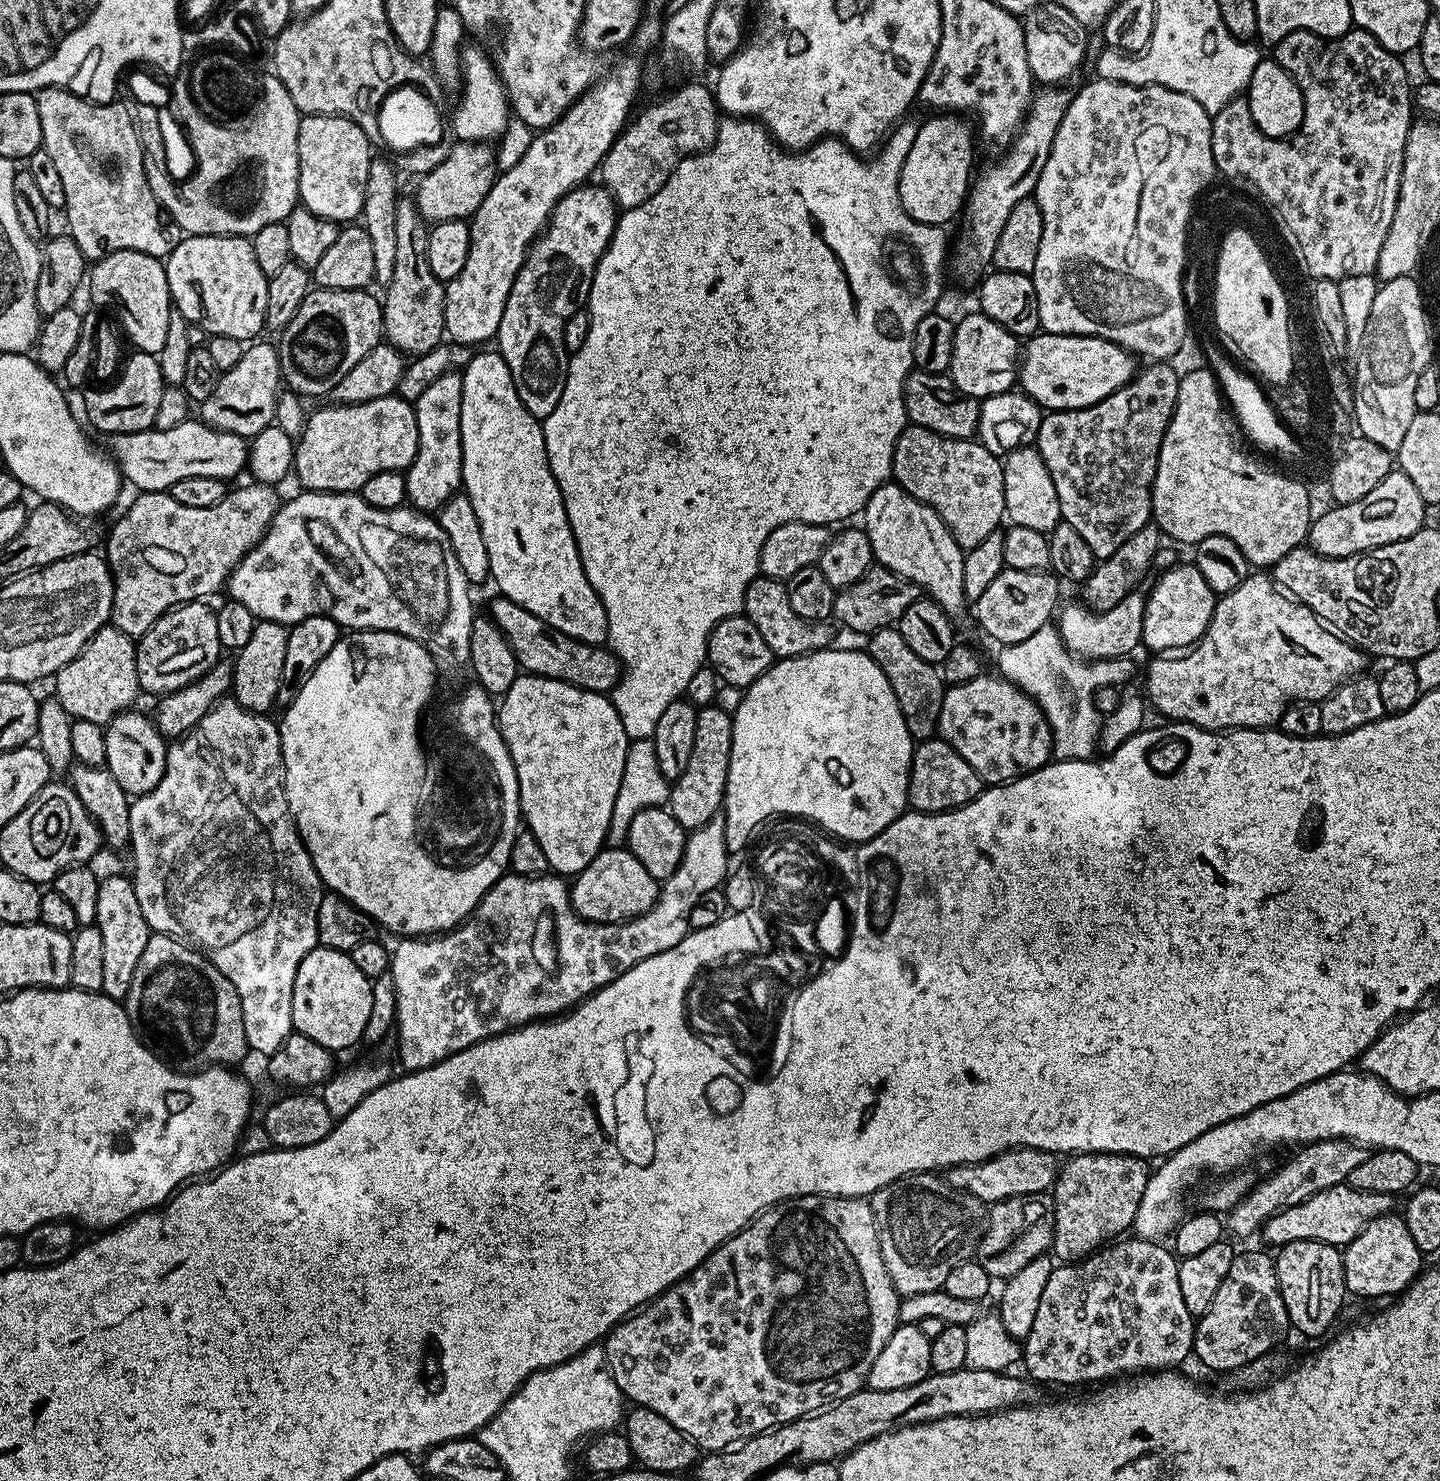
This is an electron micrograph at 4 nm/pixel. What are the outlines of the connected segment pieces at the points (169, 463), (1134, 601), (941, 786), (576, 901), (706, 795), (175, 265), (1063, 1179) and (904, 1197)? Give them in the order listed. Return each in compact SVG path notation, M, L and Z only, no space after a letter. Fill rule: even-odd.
M199 418L183 420L178 426L170 426L170 430L153 427L146 432L117 432L109 440L112 441L106 448L116 461L121 477L127 483L129 480L140 492L168 492L174 482L182 482L182 478L218 478L225 482L231 481L231 476L247 469L250 455L250 444L245 437L211 428Z
M1137 590L1131 592L1126 598L1122 598L1122 602L1118 602L1118 606L1105 612L1093 612L1080 602L1068 605L1065 603L1058 612L1058 627L1064 645L1074 653L1083 654L1088 658L1105 660L1135 653L1135 648L1139 649L1142 644L1145 599L1145 593Z
M943 738L919 741L912 750L912 765L908 775L908 802L918 812L949 812L969 804L986 785L974 771L974 766L947 744Z
M608 846L592 859L586 870L576 873L570 884L570 895L572 909L582 919L595 924L623 924L655 906L660 884L627 847Z
M715 706L701 707L697 714L694 746L681 776L671 781L667 809L685 830L701 828L724 807L726 774L730 766L730 746L734 742L733 713Z
M185 235L184 241L181 244L177 243L172 251L166 257L164 269L166 270L166 278L170 286L170 294L172 295L172 302L174 308L184 315L189 325L195 326L197 324L200 328L205 328L205 333L213 336L225 336L226 338L238 338L245 342L251 341L259 332L265 331L264 326L264 311L266 310L266 294L268 293L268 277L262 274L262 269L258 267L258 262L254 259L254 250L252 249L252 242L246 236L190 236Z
M1089 1152L1079 1153L1073 1157L1074 1166L1070 1173L1061 1173L1057 1177L1056 1182L1052 1187L1052 1197L1055 1202L1055 1234L1052 1240L1051 1251L1053 1257L1061 1263L1075 1263L1077 1260L1083 1260L1087 1255L1091 1255L1092 1252L1097 1251L1104 1243L1123 1235L1124 1230L1128 1231L1135 1225L1135 1220L1138 1212L1138 1206L1141 1205L1142 1195L1146 1192L1146 1182L1149 1181L1151 1176L1150 1167L1148 1168L1147 1159L1141 1156L1126 1155L1118 1152Z
M917 1172L914 1176L904 1176L901 1180L882 1186L872 1193L870 1203L876 1219L882 1262L890 1274L890 1282L901 1297L941 1291L950 1270L977 1255L976 1247L980 1244L980 1235L983 1232L985 1235L986 1232L985 1201L971 1196L969 1192L953 1188L947 1179L930 1172Z

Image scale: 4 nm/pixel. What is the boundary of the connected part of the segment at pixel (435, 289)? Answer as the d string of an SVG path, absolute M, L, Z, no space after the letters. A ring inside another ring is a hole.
M404 198L396 201L396 229L398 230L398 250L394 254L394 274L392 280L386 286L388 292L382 296L382 307L384 309L384 335L383 339L387 343L415 358L422 356L445 339L444 330L444 284L430 270L428 259L426 258L426 246L428 245L429 225L426 223L420 211L416 209L415 199Z

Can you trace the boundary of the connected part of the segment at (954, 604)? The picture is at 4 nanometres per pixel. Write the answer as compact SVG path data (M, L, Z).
M889 482L874 490L862 519L862 527L868 533L872 555L879 567L894 570L894 574L915 584L953 622L960 622L967 612L969 615L970 603L963 592L963 560L966 552L958 546L937 512L908 495L899 484Z

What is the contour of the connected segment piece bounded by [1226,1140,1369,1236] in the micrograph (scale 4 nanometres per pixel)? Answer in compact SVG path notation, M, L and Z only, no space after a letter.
M1319 1140L1297 1147L1292 1154L1273 1176L1266 1177L1249 1196L1248 1193L1241 1195L1240 1201L1227 1213L1226 1228L1231 1235L1232 1232L1236 1236L1252 1236L1255 1232L1257 1235L1276 1212L1298 1206L1298 1202L1306 1202L1306 1198L1322 1190L1330 1190L1330 1186L1345 1183L1350 1170L1366 1162L1369 1149L1355 1145L1351 1140Z

